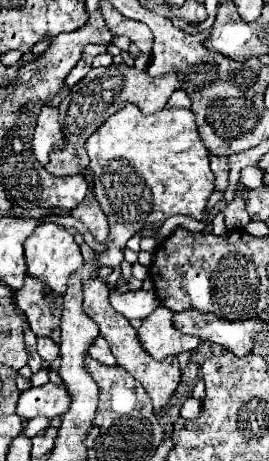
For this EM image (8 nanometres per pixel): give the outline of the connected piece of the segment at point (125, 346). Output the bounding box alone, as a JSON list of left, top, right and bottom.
[83,277,181,415]

